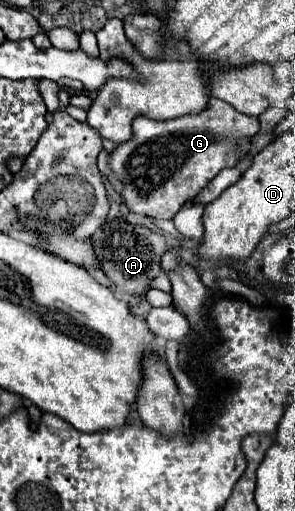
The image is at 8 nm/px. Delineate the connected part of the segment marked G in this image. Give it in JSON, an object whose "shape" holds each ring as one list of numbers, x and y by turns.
{"shape":[[211,97,209,107,197,115,183,115,169,121,149,121,149,119,135,119,133,121,133,139,117,145,111,153,109,167,115,175,125,183,123,201,125,205,141,215,153,219,173,219,173,215,191,201,207,183,225,167,237,167,237,163,245,157,237,151,237,143,243,137,253,137,259,131,259,119,255,116,243,115,229,103]]}

